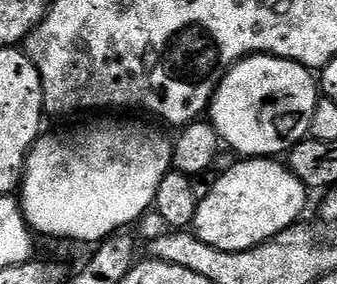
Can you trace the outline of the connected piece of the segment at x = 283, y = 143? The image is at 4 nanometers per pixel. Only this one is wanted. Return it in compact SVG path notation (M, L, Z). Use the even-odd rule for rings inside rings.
M256 54L243 58L227 70L208 107L209 121L214 123L219 139L238 156L269 158L285 155L310 133L312 112L320 97L320 86L309 69L286 58L271 58L269 54Z

